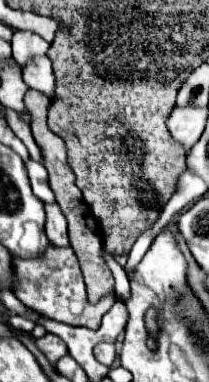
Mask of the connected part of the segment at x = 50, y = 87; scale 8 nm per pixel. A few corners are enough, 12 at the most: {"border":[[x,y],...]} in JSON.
{"border":[[49,57],[23,67],[23,81],[49,99],[55,95],[55,75]]}

